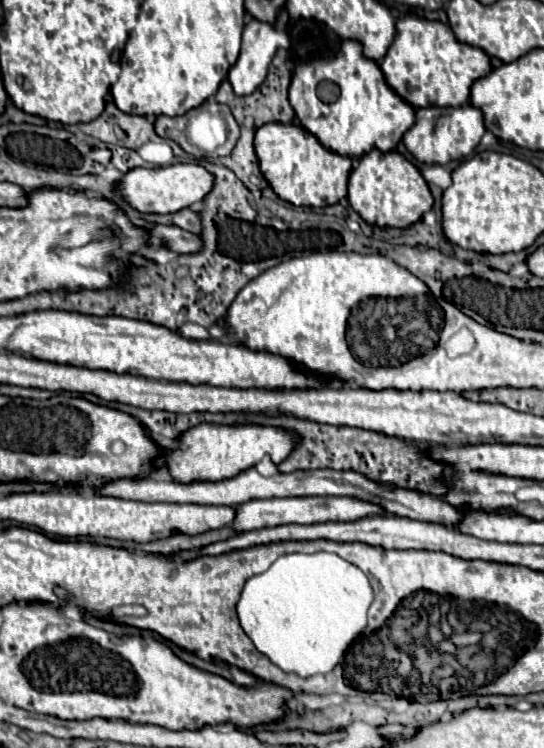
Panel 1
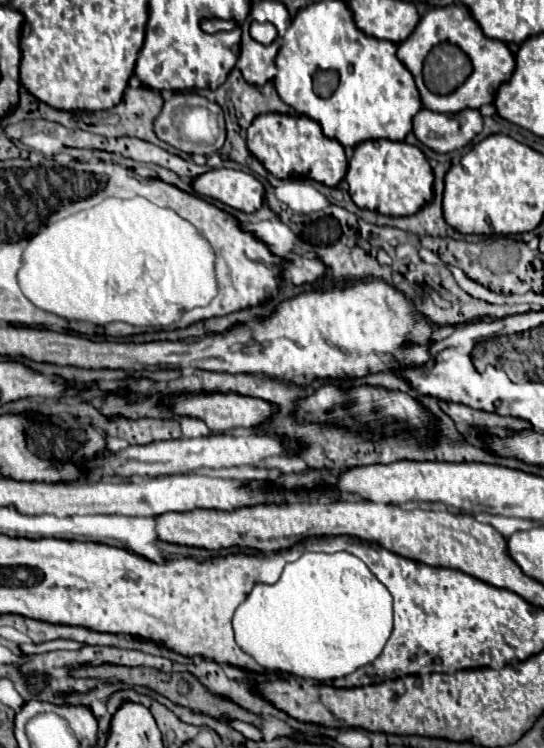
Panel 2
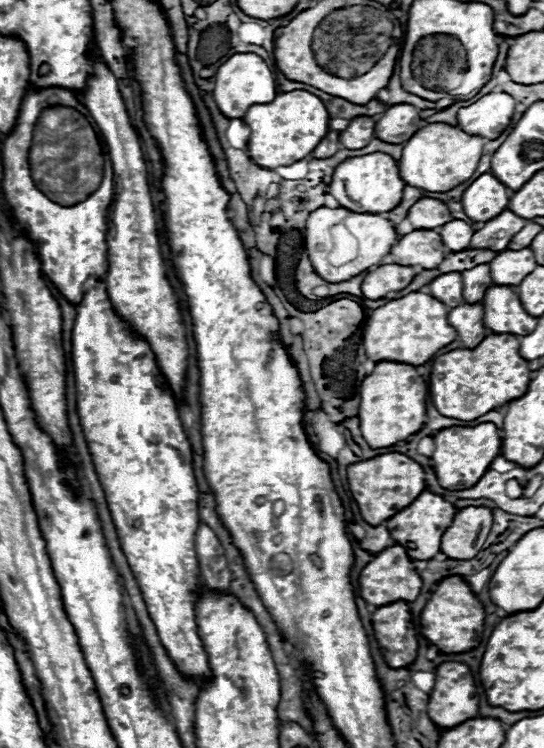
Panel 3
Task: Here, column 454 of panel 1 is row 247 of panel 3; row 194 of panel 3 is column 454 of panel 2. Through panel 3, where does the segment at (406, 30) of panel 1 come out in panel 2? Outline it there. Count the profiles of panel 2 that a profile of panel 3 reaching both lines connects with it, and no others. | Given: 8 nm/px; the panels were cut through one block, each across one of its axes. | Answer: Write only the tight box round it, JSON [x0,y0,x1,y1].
[396,4,514,114]

